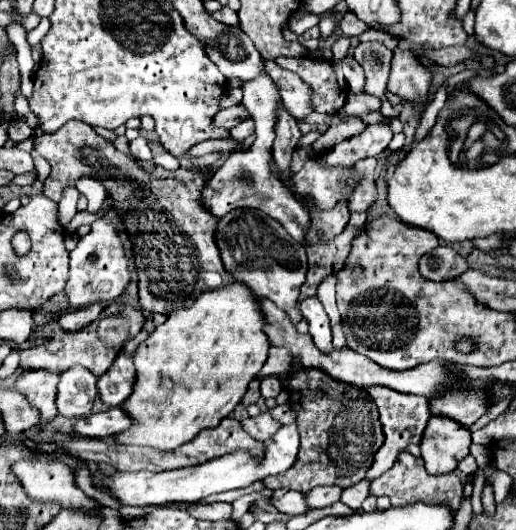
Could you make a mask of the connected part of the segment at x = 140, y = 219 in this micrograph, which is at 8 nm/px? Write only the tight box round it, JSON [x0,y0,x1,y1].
[34,122,234,316]

